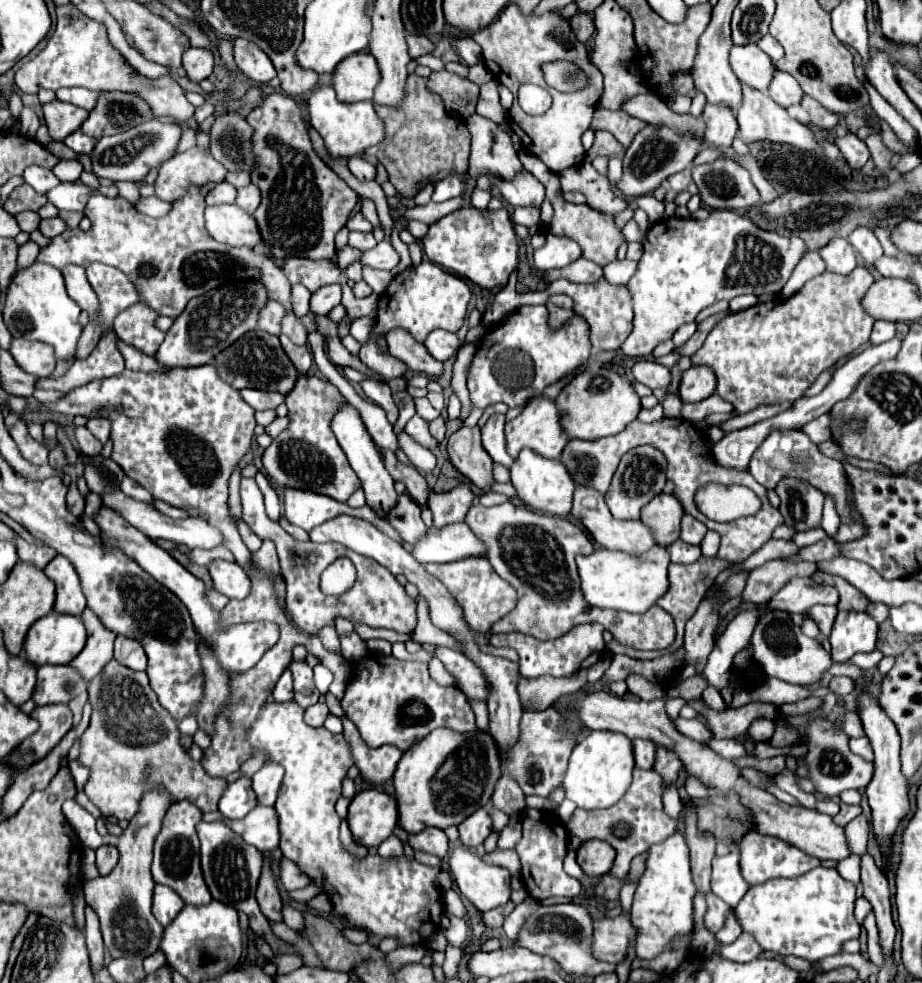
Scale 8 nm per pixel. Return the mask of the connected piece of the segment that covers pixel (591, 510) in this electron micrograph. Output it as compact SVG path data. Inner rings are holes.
M577 486L575 488L575 496L573 496L573 510L571 510L573 518L577 518L585 530L593 536L593 540L607 548L607 550L621 550L627 554L641 554L647 548L655 546L655 540L649 532L649 528L645 528L645 524L641 520L615 520L603 500L603 496L599 492L595 492L593 488L583 488Z

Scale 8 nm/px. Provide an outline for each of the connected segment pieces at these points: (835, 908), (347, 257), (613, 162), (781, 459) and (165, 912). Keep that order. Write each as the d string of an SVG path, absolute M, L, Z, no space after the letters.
M819 866L791 880L779 878L779 880L767 880L765 884L759 884L759 886L751 886L751 890L743 896L743 900L735 908L735 914L743 930L753 934L755 940L765 950L771 950L777 954L793 954L793 956L817 962L825 956L839 954L845 940L859 938L861 926L857 924L853 916L853 906L855 906L855 884L843 880L835 868Z
M345 246L345 248L341 248L339 250L339 266L341 268L345 268L349 262L355 262L358 261L361 257L362 252L356 248L351 248L351 246Z
M611 156L609 160L609 166L607 166L607 178L609 180L619 180L621 176L621 156Z
M771 430L763 444L755 450L749 462L751 476L765 488L773 490L775 484L785 476L795 476L801 480L807 480L815 488L819 488L823 494L831 494L837 502L837 512L843 522L853 520L853 512L849 506L849 488L847 480L843 480L843 468L837 460L823 456L817 446L809 440L809 436L803 430Z
M161 884L155 886L153 914L161 922L161 926L167 926L169 922L173 922L173 918L181 912L181 908L183 908L183 900L179 900L179 896L171 892L171 888L161 886Z

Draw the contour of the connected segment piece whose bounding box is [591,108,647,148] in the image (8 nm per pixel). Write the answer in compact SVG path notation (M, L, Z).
M599 108L595 112L595 116L593 116L591 126L595 130L607 130L607 132L611 132L617 138L617 142L623 148L627 148L633 142L635 134L647 126L647 122L643 122L639 118L633 118L627 112L623 112L623 110L621 112L611 112L611 110Z

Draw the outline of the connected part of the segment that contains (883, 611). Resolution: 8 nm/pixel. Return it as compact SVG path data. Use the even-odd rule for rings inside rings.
M871 602L867 608L865 608L865 614L869 614L875 622L883 622L887 618L887 612L889 612L889 606L881 604L881 602Z

